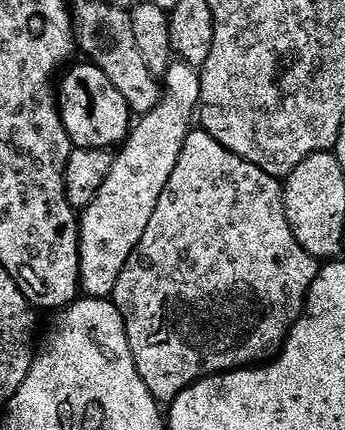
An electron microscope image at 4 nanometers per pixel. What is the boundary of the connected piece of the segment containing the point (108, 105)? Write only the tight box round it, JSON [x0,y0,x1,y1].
[56,63,132,150]

